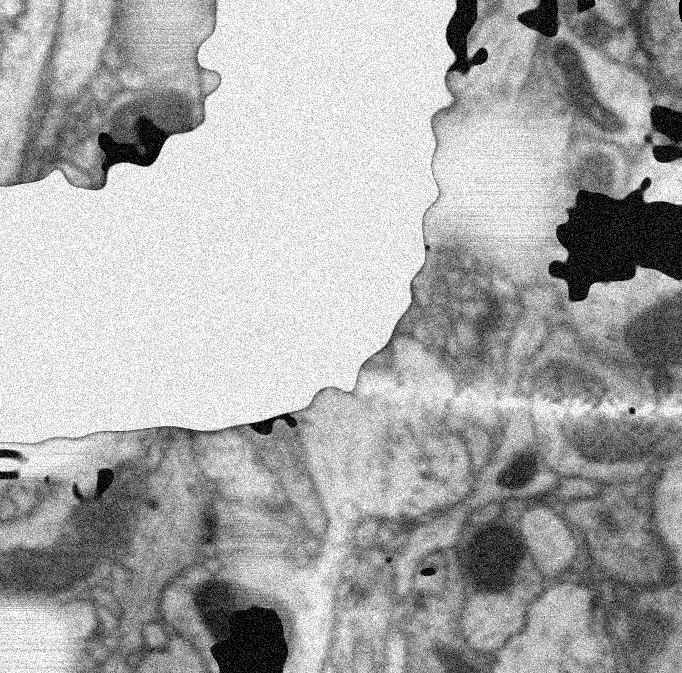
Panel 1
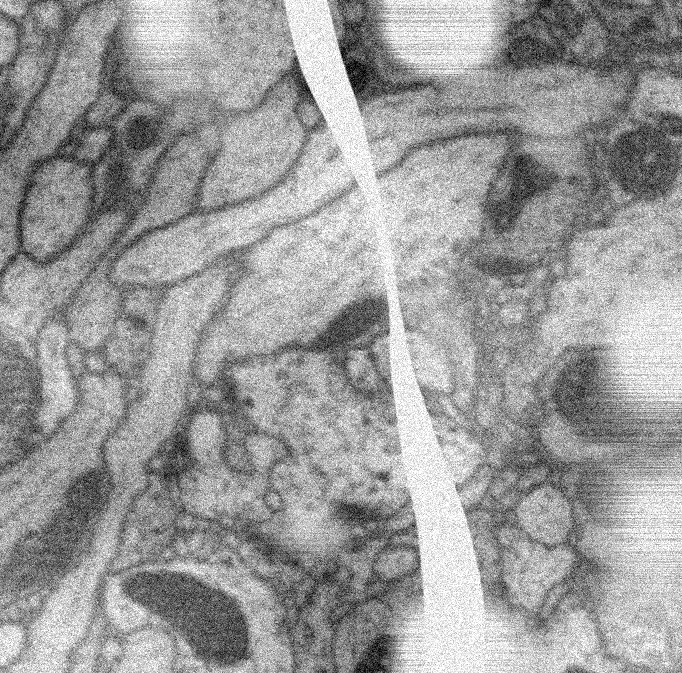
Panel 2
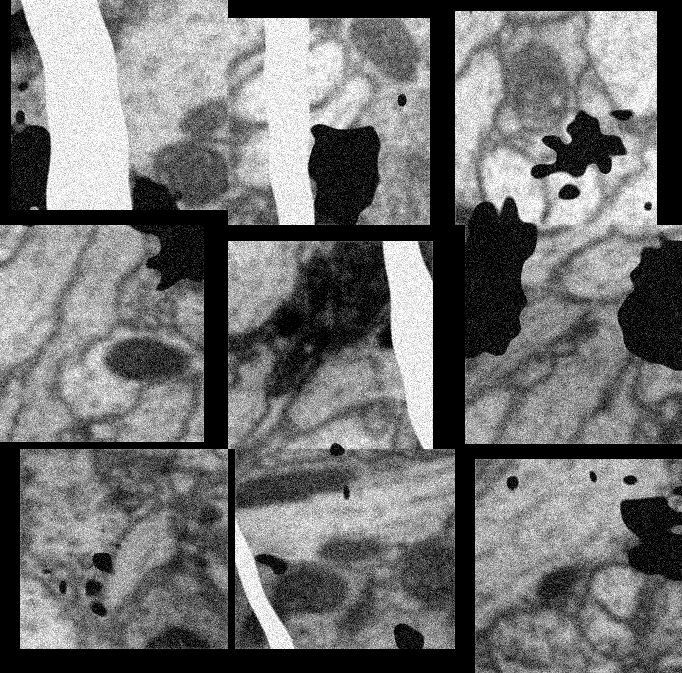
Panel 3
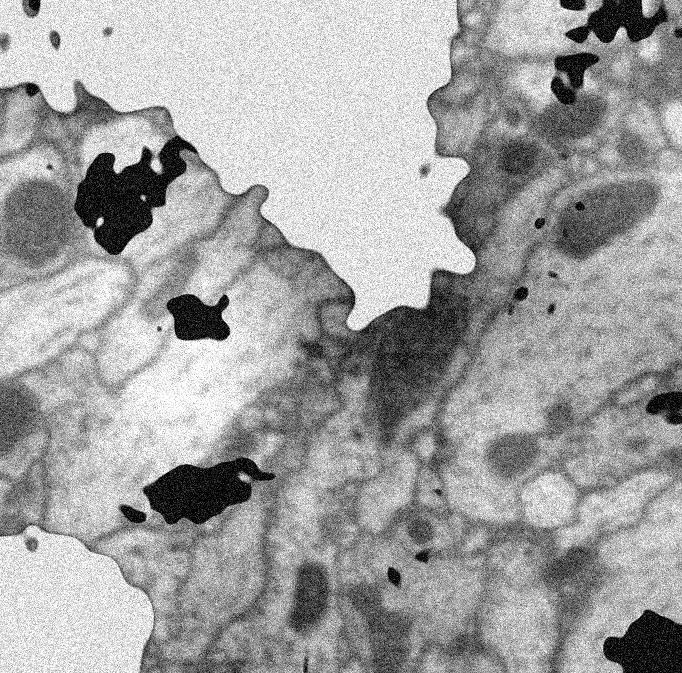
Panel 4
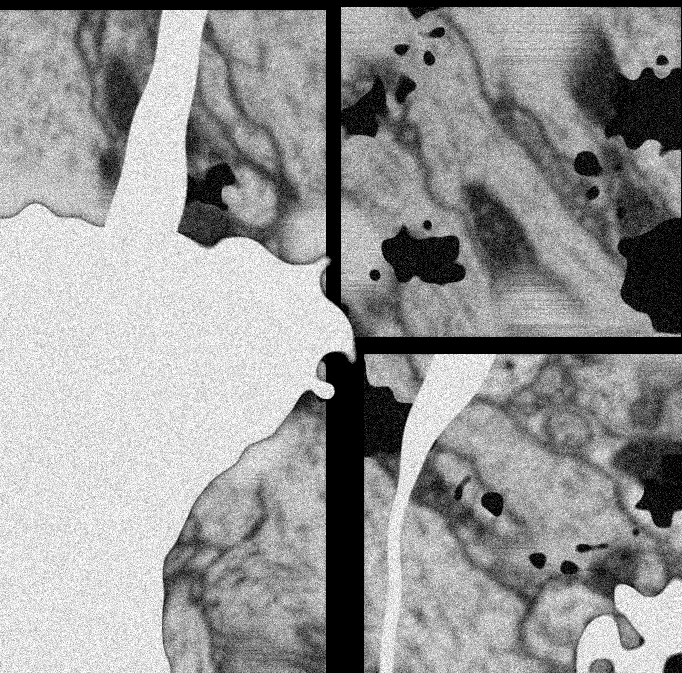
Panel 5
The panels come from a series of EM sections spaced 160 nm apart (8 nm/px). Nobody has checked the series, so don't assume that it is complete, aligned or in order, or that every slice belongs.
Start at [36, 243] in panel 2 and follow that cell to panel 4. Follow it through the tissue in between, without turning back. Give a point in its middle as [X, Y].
[129, 154]

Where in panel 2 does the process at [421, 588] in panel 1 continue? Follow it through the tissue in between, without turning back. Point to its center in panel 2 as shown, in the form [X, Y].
[397, 561]

